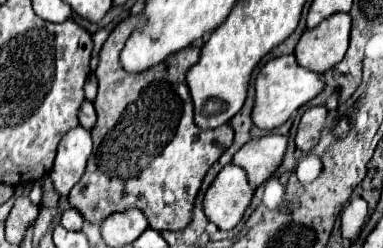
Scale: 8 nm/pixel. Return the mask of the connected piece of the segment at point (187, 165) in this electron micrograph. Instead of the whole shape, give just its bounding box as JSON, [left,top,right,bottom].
[68,16,234,232]

